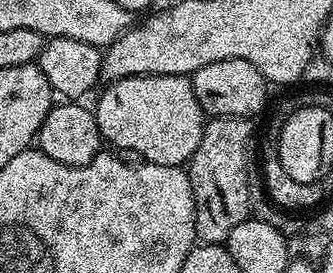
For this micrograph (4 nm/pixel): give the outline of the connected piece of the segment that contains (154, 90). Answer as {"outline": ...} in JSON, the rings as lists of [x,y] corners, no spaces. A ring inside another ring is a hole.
{"outline":[[[145,74],[144,76],[128,76],[105,87],[106,91],[98,98],[98,106],[93,107],[94,119],[98,121],[98,130],[103,139],[110,142],[119,151],[131,150],[131,155],[139,159],[160,164],[161,166],[182,166],[189,163],[190,157],[200,144],[204,111],[196,100],[196,92],[192,88],[190,78],[180,74]]]}

